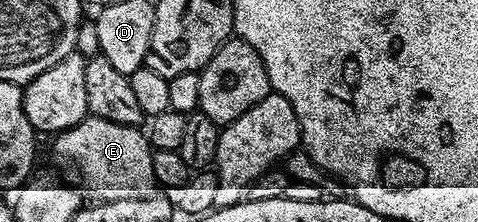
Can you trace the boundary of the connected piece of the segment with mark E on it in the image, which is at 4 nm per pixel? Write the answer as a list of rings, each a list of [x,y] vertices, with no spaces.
[[[88,115],[67,131],[56,133],[52,140],[58,162],[66,164],[91,191],[98,192],[102,201],[154,195],[154,149],[150,148],[149,137],[140,127],[123,126]]]

